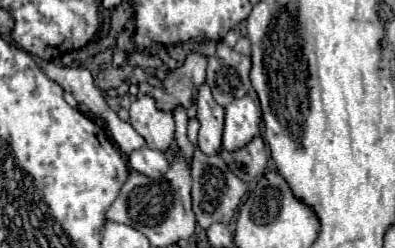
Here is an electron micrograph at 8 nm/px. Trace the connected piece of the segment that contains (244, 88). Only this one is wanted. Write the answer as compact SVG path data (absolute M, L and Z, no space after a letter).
M218 43L216 55L208 59L206 83L212 89L214 101L226 107L232 99L238 99L250 89L250 57L244 57L224 43Z

